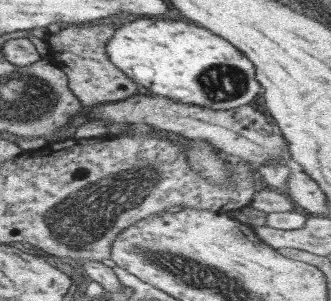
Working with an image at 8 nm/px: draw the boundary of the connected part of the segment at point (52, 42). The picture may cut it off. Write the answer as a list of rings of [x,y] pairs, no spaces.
[[[99,24],[99,26],[67,26],[59,34],[45,34],[44,42],[49,48],[49,60],[65,72],[67,86],[83,107],[100,103],[121,101],[129,96],[133,97],[142,89],[127,78],[118,68],[109,62],[105,52],[107,40],[111,38],[113,28]]]

